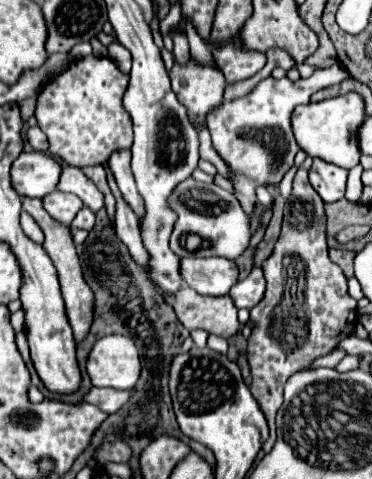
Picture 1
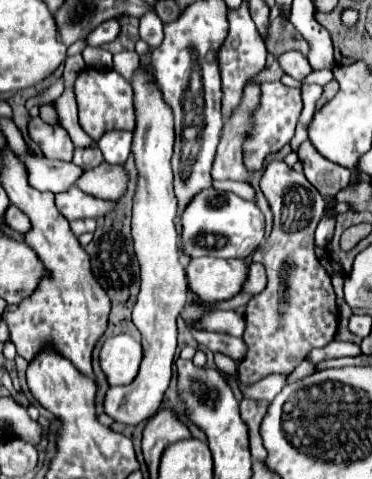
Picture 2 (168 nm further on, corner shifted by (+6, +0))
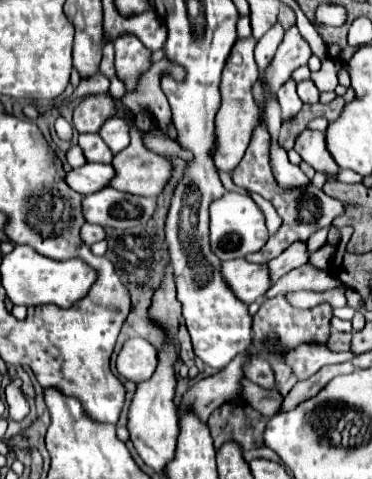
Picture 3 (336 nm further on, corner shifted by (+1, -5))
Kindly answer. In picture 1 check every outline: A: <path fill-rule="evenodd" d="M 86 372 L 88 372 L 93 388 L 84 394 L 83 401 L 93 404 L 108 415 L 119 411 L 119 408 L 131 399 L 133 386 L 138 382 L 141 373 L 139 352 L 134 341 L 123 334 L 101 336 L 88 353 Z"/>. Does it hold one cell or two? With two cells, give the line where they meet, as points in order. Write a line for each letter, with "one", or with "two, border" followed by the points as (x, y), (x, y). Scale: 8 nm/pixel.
A: two, border (93, 387), (107, 386), (116, 389), (132, 389)

